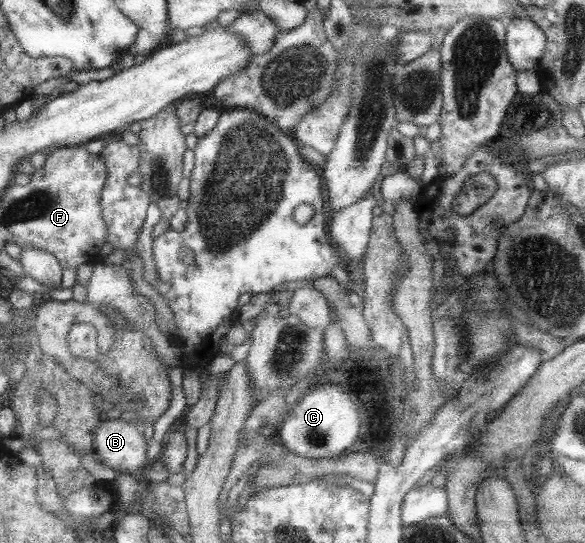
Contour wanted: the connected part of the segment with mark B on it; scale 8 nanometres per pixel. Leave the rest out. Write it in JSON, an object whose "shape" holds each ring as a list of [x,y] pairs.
{"shape":[[[103,420],[95,431],[95,456],[118,472],[133,473],[147,463],[147,439],[134,421]]]}

